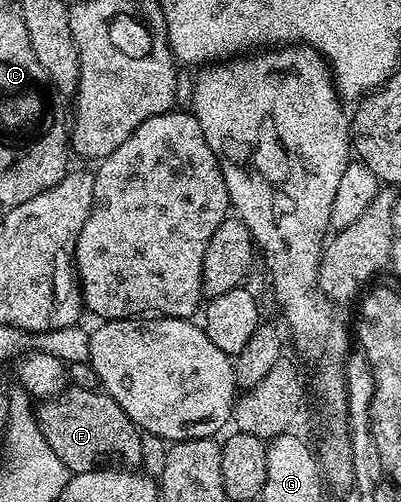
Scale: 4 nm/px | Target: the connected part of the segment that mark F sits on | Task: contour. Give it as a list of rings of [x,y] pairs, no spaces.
[[[69,387],[56,397],[41,400],[35,406],[35,410],[36,422],[46,439],[46,443],[50,443],[54,455],[58,455],[58,459],[62,459],[62,463],[66,463],[69,474],[73,475],[119,465],[136,467],[141,464],[141,430],[136,428],[134,422],[126,415],[126,411],[122,411],[118,402],[113,397],[108,396],[107,393],[95,389]]]

